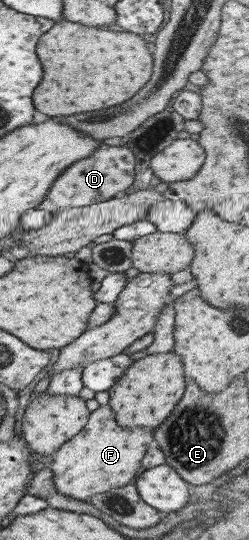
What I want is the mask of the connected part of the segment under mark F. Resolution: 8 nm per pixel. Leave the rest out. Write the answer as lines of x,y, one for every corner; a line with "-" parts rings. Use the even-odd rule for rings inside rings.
108,404
99,406
89,412
84,428
68,438
52,456
49,466
51,484
60,495
88,503
94,494
102,494
132,482
150,444
153,444
153,434
148,428
122,428
116,424
114,412

